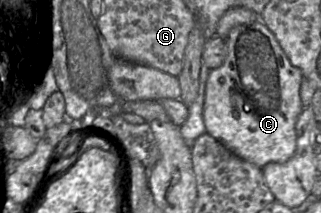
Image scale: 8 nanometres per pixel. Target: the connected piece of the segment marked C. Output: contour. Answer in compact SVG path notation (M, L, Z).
M260 19L251 23L233 27L224 39L227 48L227 56L222 66L210 71L205 91L205 102L203 108L203 121L206 127L206 132L221 142L236 156L248 161L260 168L263 168L267 163L278 162L283 163L288 161L296 150L296 121L303 110L300 98L300 85L303 78L302 71L295 67L284 50L281 48L274 34L269 30L266 24Z

